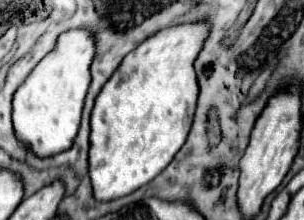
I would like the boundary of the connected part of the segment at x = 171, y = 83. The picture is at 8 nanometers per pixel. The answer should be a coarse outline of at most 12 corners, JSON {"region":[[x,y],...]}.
{"region":[[211,24],[129,52],[91,112],[97,200],[151,182],[185,144]]}

